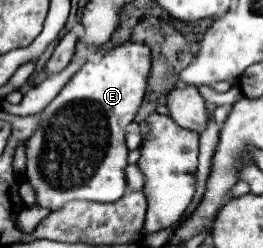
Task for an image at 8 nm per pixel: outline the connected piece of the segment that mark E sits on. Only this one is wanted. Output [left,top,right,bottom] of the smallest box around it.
[25,42,149,210]

